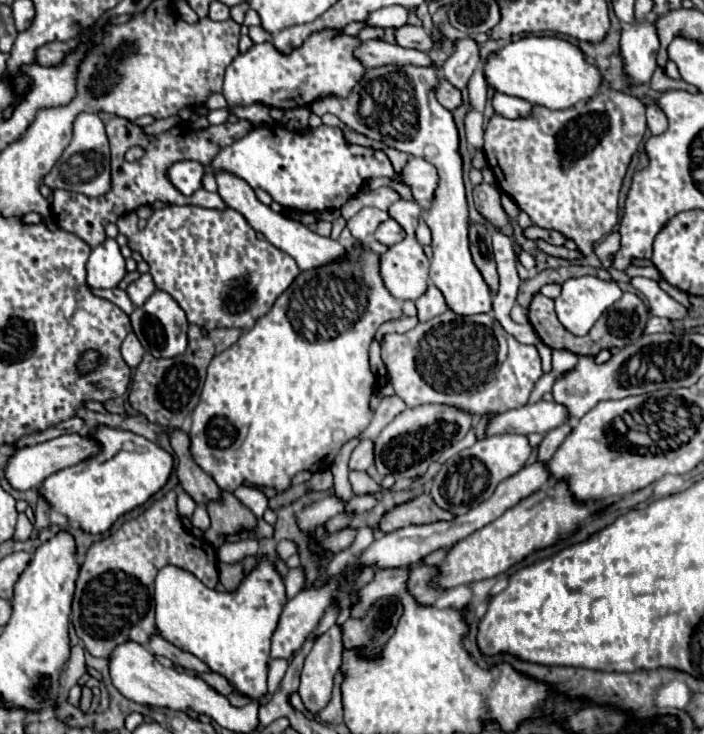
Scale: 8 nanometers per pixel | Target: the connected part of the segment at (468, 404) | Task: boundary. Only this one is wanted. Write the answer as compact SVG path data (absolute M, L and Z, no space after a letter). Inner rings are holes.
M450 309L440 317L434 317L432 321L418 323L404 335L386 335L382 343L382 359L396 395L404 399L408 407L418 407L424 403L446 403L468 409L474 415L486 415L488 411L502 413L526 405L534 383L542 377L540 355L534 345L522 345L514 337L508 337L508 333L502 333L502 329L498 329L496 325L496 319L490 315L482 317L480 323L480 315L460 317ZM498 345L504 353L502 359L498 359Z

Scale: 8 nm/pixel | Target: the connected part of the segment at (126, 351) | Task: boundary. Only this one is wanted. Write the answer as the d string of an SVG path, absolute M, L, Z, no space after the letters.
M130 333L122 343L122 357L124 357L126 365L134 369L142 361L142 355L144 355L144 349L142 349L140 341L136 339L134 333Z

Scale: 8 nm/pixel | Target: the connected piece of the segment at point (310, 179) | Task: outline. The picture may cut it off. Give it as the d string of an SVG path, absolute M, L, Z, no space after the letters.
M280 125L256 127L240 141L224 147L210 165L198 161L180 161L168 171L170 181L186 197L202 189L202 177L206 171L232 173L244 179L252 189L264 189L276 203L286 209L304 213L340 209L352 195L356 195L368 179L390 177L394 173L390 161L382 151L372 151L360 145L348 145L340 127L320 125L308 133L286 131Z

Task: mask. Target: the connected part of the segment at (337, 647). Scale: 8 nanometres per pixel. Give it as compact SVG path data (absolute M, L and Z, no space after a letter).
M334 625L318 637L312 651L306 655L298 693L312 713L318 713L330 701L334 675L342 661L342 649L340 627Z

